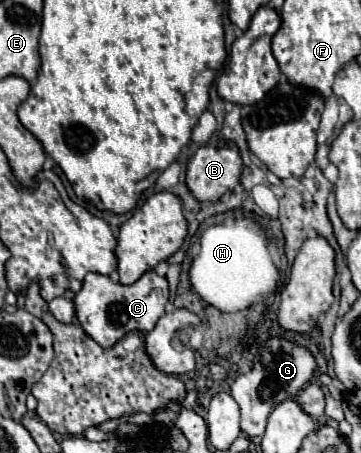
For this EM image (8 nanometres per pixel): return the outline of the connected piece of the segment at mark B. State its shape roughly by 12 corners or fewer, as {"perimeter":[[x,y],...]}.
{"perimeter":[[201,147],[187,165],[187,187],[215,203],[241,177],[237,147]]}

